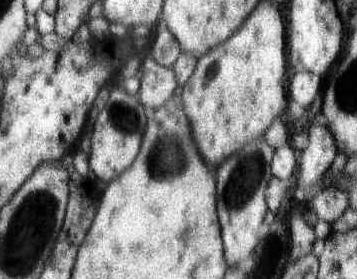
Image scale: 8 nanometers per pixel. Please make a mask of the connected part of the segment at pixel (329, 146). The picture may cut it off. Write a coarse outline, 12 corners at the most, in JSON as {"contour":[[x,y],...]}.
{"contour":[[313,125],[300,188],[322,183],[341,152],[329,126]]}

